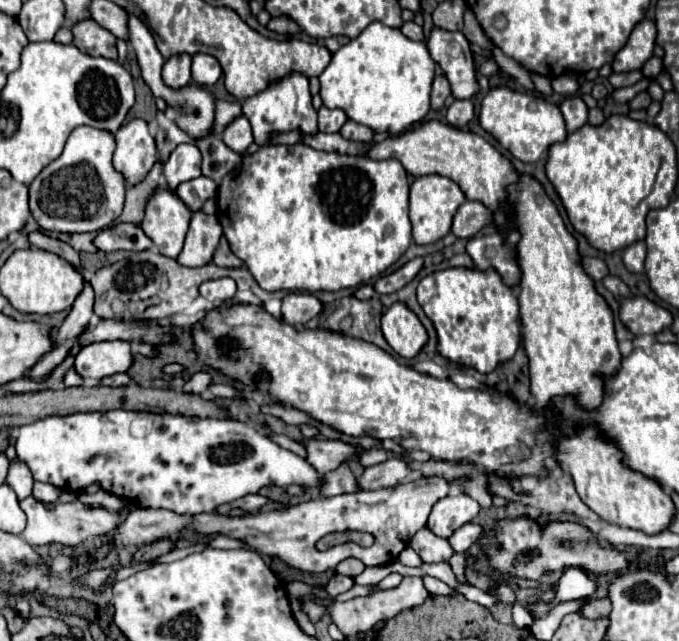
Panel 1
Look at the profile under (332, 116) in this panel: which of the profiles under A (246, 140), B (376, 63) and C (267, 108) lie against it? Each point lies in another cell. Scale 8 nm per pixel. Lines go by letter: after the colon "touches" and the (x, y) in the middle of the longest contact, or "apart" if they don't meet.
A: apart
B: touches (339, 108)
C: touches (317, 120)

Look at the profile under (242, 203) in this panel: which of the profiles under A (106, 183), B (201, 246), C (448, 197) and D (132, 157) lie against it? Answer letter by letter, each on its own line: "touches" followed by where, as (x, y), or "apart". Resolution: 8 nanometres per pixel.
A: apart
B: touches (220, 224)
C: touches (408, 215)
D: apart

